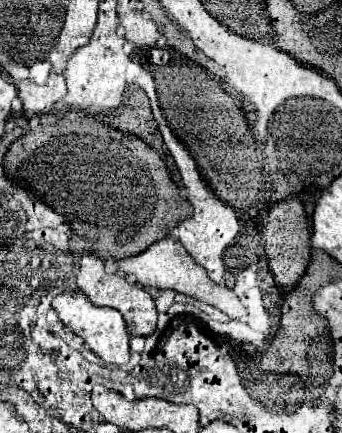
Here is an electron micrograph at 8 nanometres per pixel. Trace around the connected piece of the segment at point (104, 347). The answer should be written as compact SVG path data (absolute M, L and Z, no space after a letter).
M62 292L62 294L58 294L52 300L52 308L56 310L62 324L68 330L72 330L76 336L80 336L86 342L86 346L96 356L100 356L106 364L122 366L130 360L130 348L128 348L130 334L126 330L122 314L118 314L114 308L98 308L82 292Z

